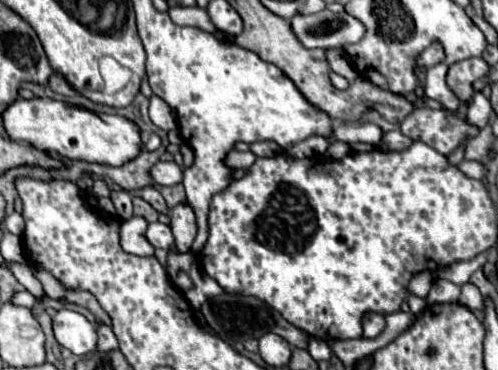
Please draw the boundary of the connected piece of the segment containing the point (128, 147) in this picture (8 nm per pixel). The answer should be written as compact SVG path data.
M33 97L17 99L3 113L3 127L13 141L31 143L41 151L55 151L63 159L79 159L87 163L107 163L119 167L141 151L141 135L135 123L127 121L121 115L97 115L93 111L67 105L63 101Z

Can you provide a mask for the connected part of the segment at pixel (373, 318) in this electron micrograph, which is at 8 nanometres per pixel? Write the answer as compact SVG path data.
M365 313L363 315L363 337L375 339L385 329L385 319L379 313Z

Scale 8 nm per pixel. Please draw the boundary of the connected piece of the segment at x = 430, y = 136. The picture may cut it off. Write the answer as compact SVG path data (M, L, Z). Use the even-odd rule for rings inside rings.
M417 109L401 121L401 133L413 141L423 141L441 155L449 155L461 143L473 139L479 127L467 121L465 109Z

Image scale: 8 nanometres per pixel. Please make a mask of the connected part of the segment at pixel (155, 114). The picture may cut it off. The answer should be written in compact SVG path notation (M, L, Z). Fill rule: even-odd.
M151 97L151 105L149 105L149 117L151 121L165 131L173 131L177 129L177 119L175 119L175 111L159 97Z

